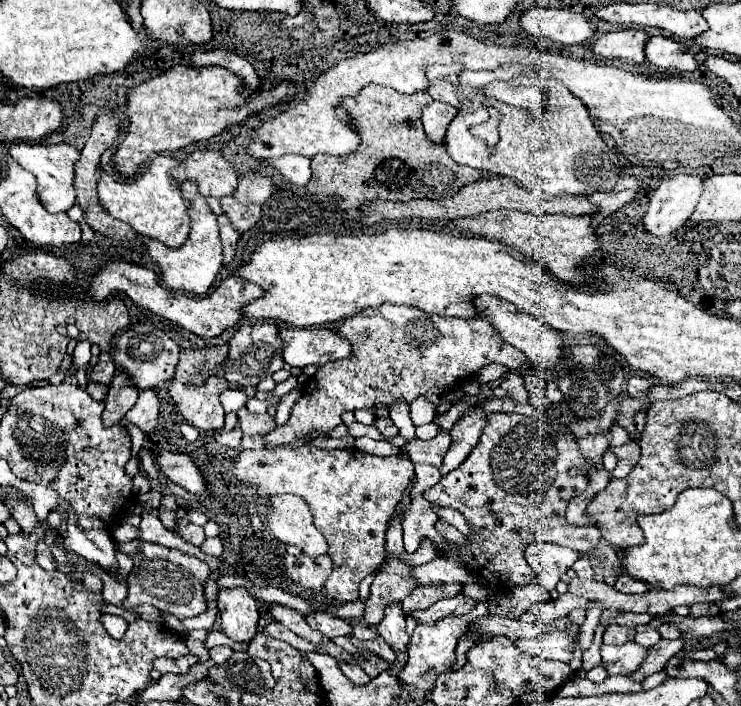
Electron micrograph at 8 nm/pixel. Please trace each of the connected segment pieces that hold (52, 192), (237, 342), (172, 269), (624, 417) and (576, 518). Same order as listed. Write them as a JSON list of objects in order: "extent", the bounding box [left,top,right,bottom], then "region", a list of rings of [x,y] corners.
[{"extent":[8,141,80,213],"region":[[[14,141],[8,143],[8,153],[24,167],[28,169],[36,181],[38,181],[38,195],[40,201],[44,201],[44,207],[50,213],[68,211],[76,203],[76,191],[74,191],[74,163],[80,157],[80,149],[76,149],[70,143],[26,143],[26,141]]]},{"extent":[224,323,284,387],"region":[[[256,323],[256,325],[240,325],[240,329],[230,339],[230,353],[224,363],[226,379],[230,385],[244,385],[254,387],[256,383],[248,383],[248,379],[262,379],[268,373],[280,371],[284,365],[282,359],[282,337],[278,335],[276,323]]]},{"extent":[148,179,222,295],"region":[[[186,179],[182,183],[182,191],[184,191],[184,199],[188,203],[190,209],[190,219],[192,219],[192,229],[190,235],[186,239],[186,243],[178,249],[166,247],[160,241],[150,239],[148,241],[148,253],[152,257],[152,261],[156,261],[162,267],[162,283],[170,289],[178,289],[178,291],[188,291],[194,295],[202,295],[210,289],[210,285],[216,279],[218,269],[222,267],[222,241],[220,241],[220,227],[218,227],[218,217],[212,213],[212,209],[208,207],[206,197],[198,191],[198,183],[192,179]]]},{"extent":[616,397,644,439],"region":[[[630,397],[620,403],[620,419],[616,419],[616,423],[620,423],[622,427],[628,429],[630,439],[634,439],[634,415],[640,409],[644,409],[644,403],[636,401],[636,399],[630,399]]]},{"extent":[566,495,596,525],"region":[[[580,495],[570,501],[566,509],[566,521],[572,525],[596,525],[596,521],[586,513],[588,501],[580,501]]]}]

